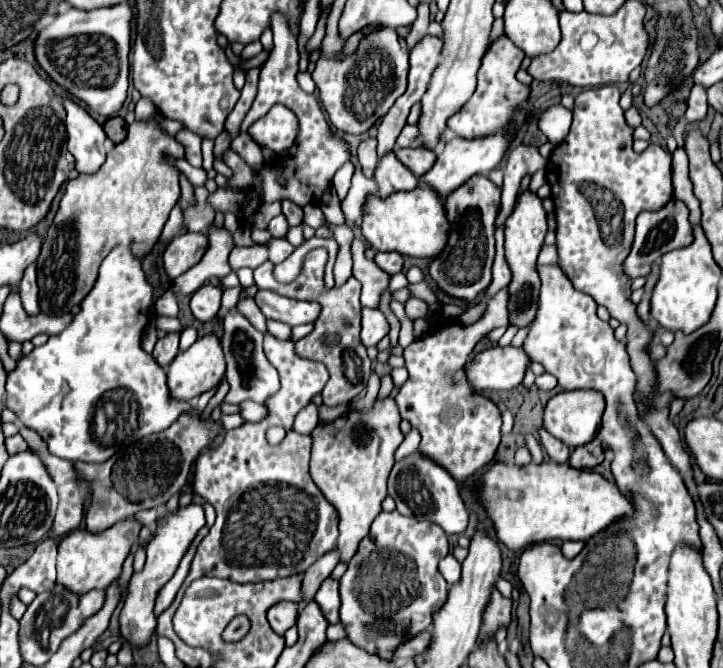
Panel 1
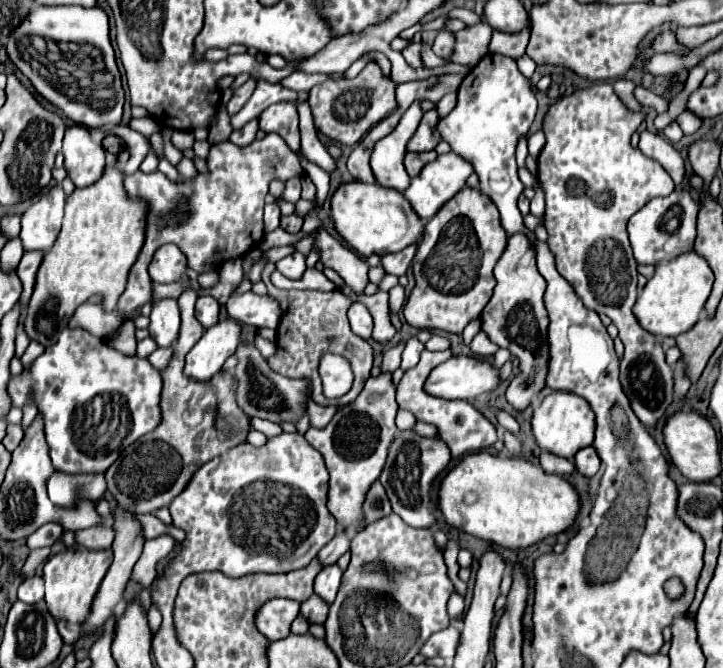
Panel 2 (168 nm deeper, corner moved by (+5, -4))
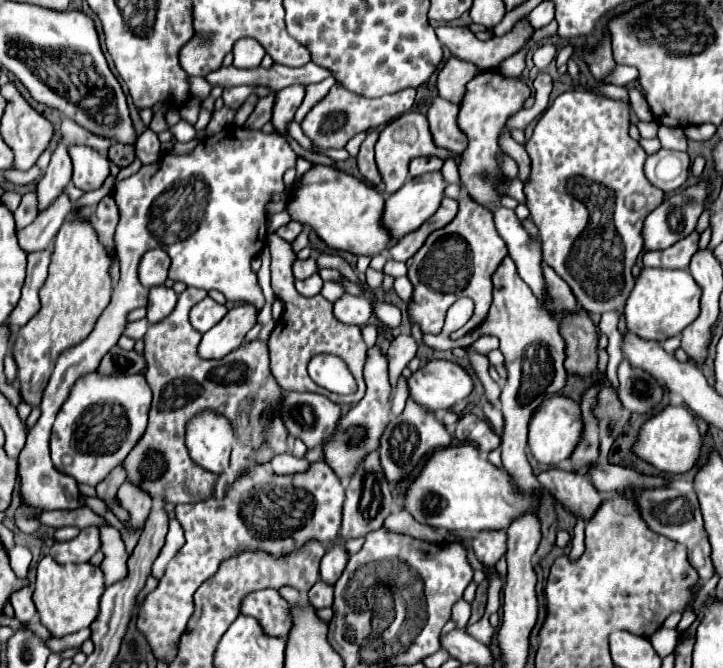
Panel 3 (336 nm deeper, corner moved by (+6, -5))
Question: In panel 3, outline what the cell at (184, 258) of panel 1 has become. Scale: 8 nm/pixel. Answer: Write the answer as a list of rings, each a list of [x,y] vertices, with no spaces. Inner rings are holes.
[[[158,248],[148,250],[138,264],[140,284],[146,288],[162,286],[164,280],[168,278],[168,266],[170,266],[170,258],[162,250],[158,250]]]

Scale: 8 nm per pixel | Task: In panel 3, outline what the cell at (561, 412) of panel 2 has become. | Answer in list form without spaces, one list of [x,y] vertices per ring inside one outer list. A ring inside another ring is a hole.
[[[550,396],[546,398],[528,422],[528,448],[532,456],[546,466],[558,466],[562,460],[568,460],[572,454],[572,446],[576,446],[576,438],[580,438],[580,406],[578,402],[566,396]]]

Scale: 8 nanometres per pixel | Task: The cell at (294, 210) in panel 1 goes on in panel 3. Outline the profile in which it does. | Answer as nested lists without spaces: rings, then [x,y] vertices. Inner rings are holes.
[[[290,222],[290,224],[286,224],[286,226],[282,226],[282,228],[276,230],[276,234],[280,238],[284,238],[286,242],[292,242],[300,232],[302,232],[302,226],[298,222]]]

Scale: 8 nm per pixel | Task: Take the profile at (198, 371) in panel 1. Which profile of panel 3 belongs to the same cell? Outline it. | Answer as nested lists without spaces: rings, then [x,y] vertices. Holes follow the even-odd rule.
[[[238,304],[228,310],[228,314],[202,336],[198,354],[206,360],[224,358],[228,352],[236,350],[246,332],[256,324],[258,310],[252,304]]]

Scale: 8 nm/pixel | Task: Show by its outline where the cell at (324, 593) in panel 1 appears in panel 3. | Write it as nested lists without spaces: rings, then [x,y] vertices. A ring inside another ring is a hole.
[[[342,546],[330,548],[320,562],[320,578],[328,584],[334,584],[336,578],[340,578],[346,562],[348,562],[348,552]]]

